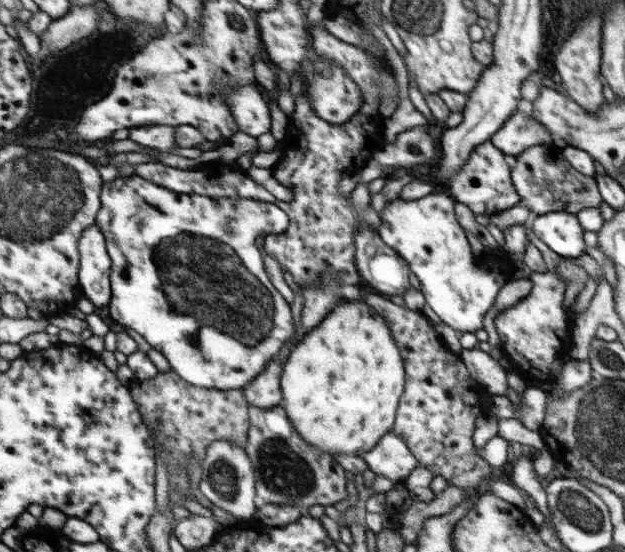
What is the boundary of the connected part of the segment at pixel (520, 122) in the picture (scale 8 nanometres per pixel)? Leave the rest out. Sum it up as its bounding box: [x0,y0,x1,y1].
[488,110,552,156]

